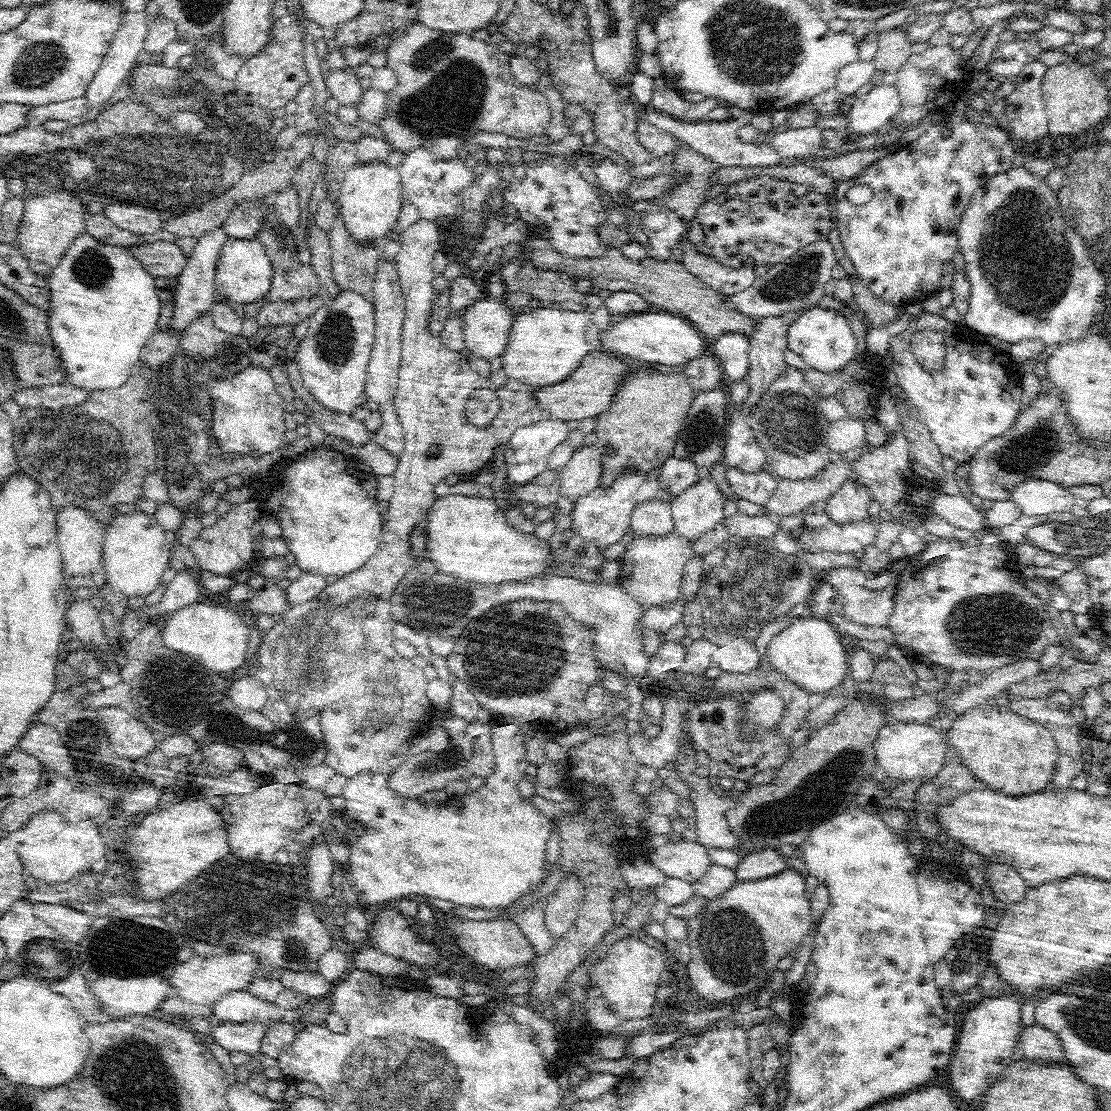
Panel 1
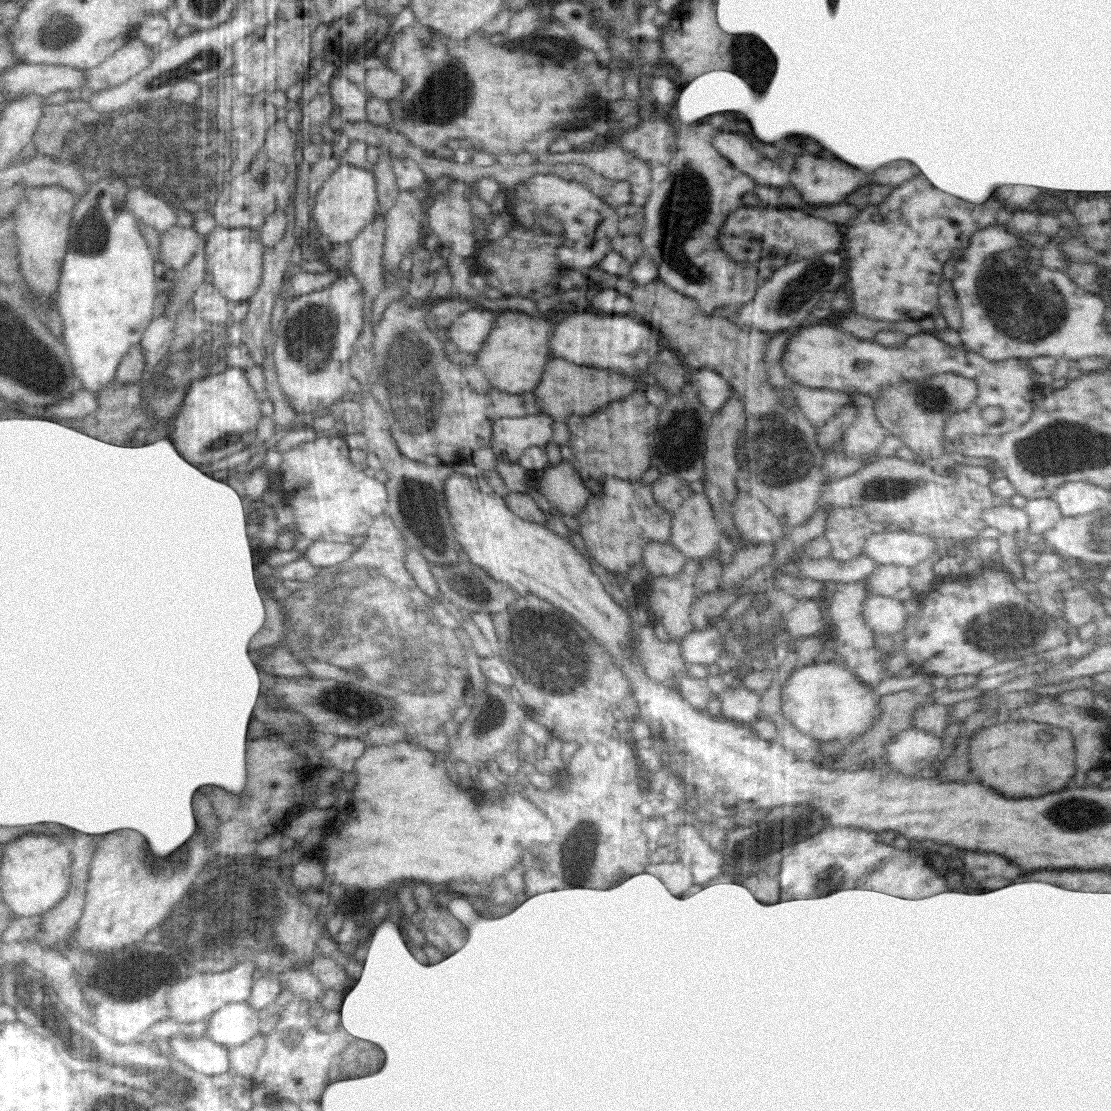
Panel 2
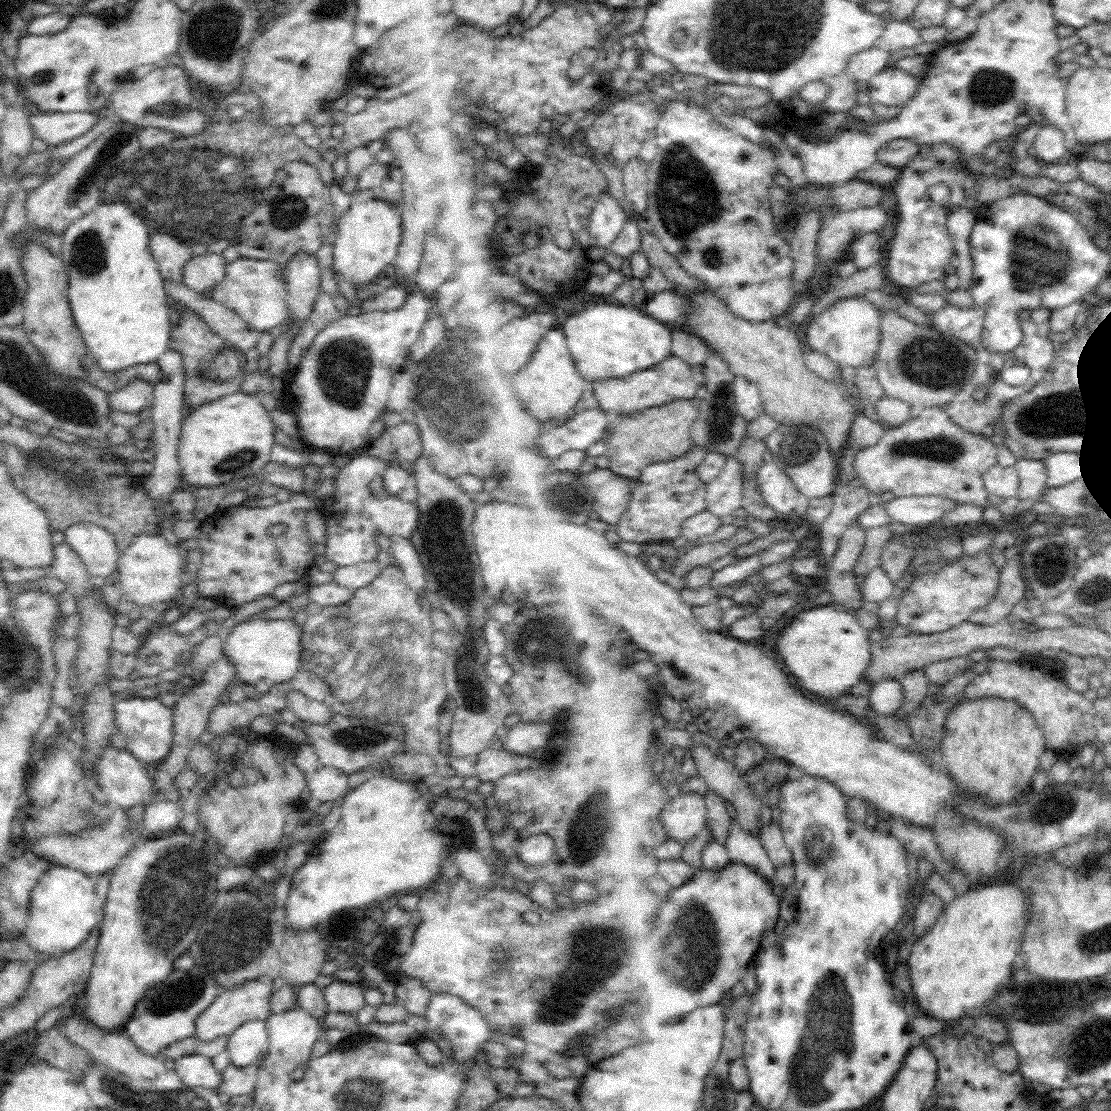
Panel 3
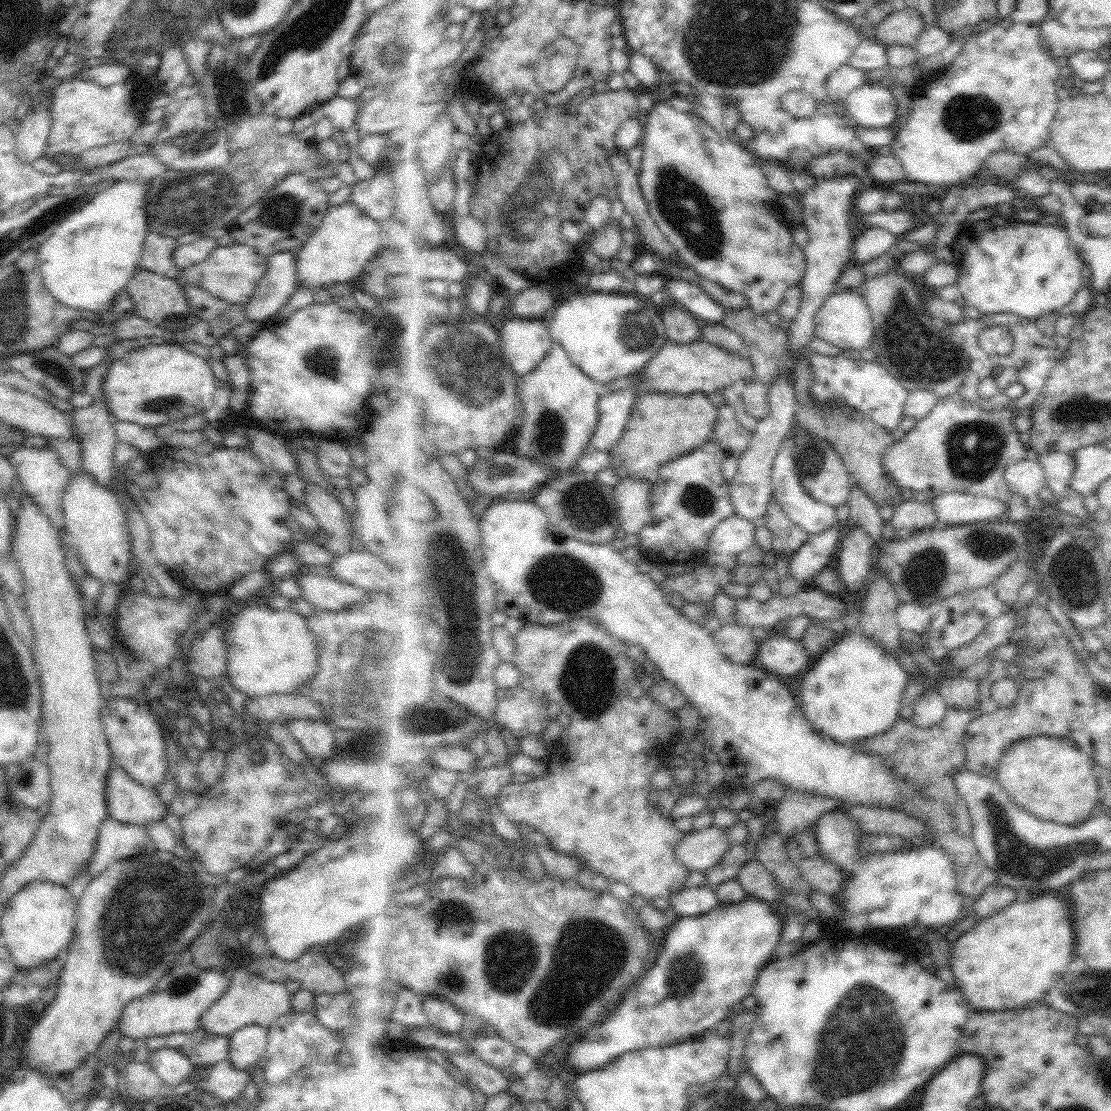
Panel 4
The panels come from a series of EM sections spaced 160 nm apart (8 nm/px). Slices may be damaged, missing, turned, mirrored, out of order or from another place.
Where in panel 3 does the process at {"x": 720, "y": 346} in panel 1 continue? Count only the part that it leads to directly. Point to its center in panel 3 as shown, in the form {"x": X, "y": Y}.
{"x": 747, "y": 401}

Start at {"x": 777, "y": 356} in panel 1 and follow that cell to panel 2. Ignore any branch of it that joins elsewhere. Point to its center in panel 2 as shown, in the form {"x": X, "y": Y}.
{"x": 721, "y": 460}

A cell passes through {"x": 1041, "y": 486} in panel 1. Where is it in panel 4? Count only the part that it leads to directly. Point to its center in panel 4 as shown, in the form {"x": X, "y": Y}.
{"x": 1095, "y": 465}

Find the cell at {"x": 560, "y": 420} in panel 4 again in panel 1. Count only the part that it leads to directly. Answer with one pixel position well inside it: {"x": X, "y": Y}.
{"x": 546, "y": 346}

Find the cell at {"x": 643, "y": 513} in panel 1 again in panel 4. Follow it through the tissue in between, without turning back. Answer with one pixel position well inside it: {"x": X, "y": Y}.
{"x": 735, "y": 535}

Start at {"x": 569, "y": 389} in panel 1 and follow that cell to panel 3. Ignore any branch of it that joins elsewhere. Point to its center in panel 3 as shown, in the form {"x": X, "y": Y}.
{"x": 673, "y": 379}

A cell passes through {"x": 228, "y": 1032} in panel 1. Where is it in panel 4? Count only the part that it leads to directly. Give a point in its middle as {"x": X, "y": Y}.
{"x": 174, "y": 1069}

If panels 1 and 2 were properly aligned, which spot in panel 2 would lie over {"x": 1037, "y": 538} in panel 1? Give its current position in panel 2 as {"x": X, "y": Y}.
{"x": 1052, "y": 541}

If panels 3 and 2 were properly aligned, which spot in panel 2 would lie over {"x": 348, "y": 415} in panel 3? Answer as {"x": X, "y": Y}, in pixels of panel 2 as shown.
{"x": 314, "y": 396}

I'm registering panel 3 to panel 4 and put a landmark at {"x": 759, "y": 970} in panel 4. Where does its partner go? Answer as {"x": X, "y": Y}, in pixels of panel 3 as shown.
{"x": 750, "y": 955}

